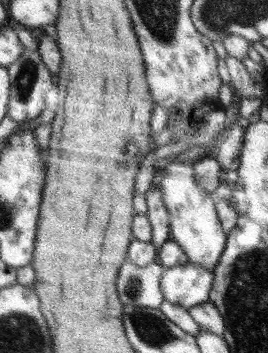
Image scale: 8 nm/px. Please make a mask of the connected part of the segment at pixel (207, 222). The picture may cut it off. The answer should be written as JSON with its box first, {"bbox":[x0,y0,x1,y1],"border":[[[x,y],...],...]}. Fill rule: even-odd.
{"bbox":[160,161,227,271],"border":[[[194,161],[172,162],[165,166],[164,178],[160,181],[164,205],[168,208],[171,239],[178,242],[189,263],[203,265],[214,271],[225,250],[227,233],[222,229],[216,208],[214,194],[202,189],[195,180]]]}

